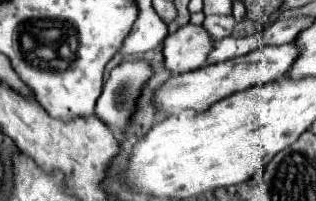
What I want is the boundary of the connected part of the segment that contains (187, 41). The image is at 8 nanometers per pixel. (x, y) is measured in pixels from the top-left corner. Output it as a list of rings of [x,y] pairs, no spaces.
[[[184,25],[176,33],[170,33],[164,41],[164,67],[170,73],[186,73],[202,67],[212,49],[212,39],[202,27]]]

